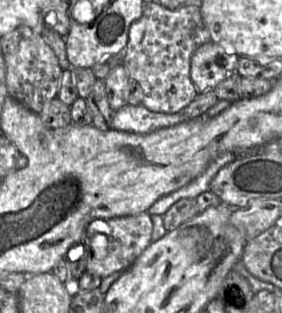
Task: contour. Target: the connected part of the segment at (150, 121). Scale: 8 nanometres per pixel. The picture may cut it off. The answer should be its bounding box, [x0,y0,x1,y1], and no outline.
[111,105,191,134]

